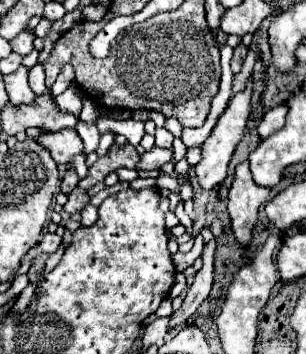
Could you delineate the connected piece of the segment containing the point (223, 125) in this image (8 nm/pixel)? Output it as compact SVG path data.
M252 76L248 78L246 82L246 88L238 94L234 94L224 110L224 114L218 118L212 134L206 138L206 142L202 144L202 160L194 166L194 172L196 172L196 178L198 178L198 184L206 190L210 188L216 188L218 184L222 184L222 180L226 178L226 170L228 170L228 162L232 158L232 152L234 148L238 146L238 142L242 140L244 132L246 132L246 124L248 124L248 118L250 118L250 112L252 112L252 104L250 104L250 98L252 98Z

